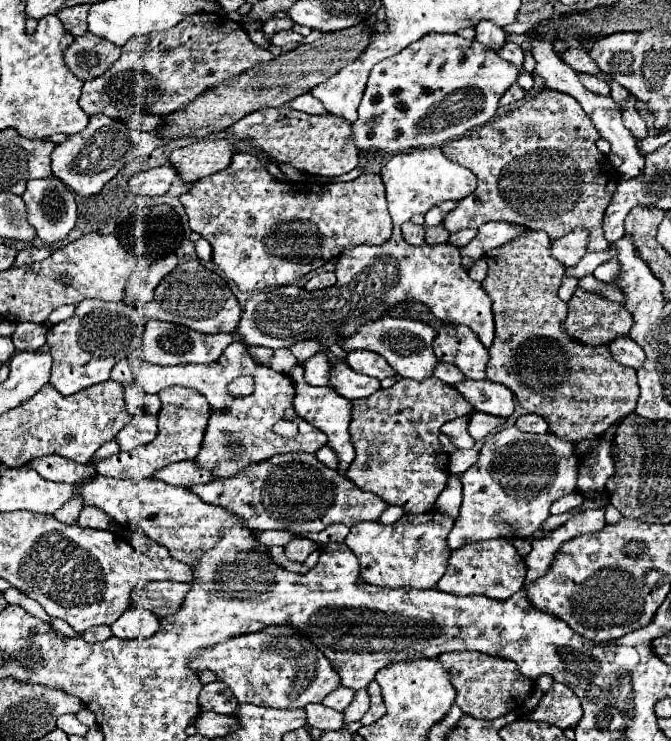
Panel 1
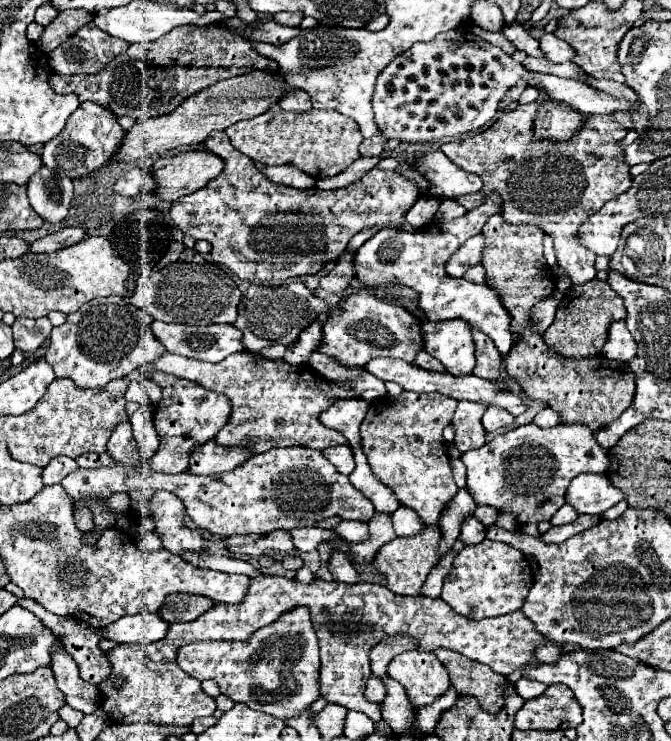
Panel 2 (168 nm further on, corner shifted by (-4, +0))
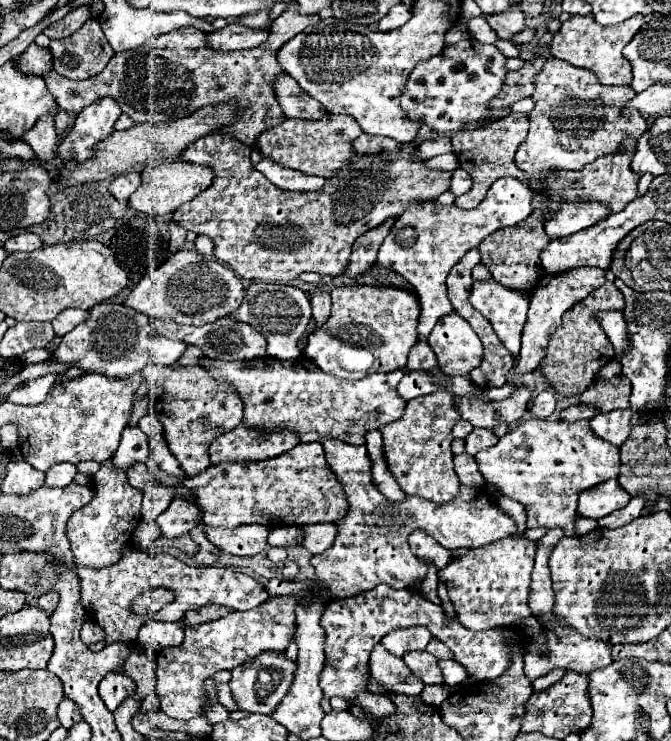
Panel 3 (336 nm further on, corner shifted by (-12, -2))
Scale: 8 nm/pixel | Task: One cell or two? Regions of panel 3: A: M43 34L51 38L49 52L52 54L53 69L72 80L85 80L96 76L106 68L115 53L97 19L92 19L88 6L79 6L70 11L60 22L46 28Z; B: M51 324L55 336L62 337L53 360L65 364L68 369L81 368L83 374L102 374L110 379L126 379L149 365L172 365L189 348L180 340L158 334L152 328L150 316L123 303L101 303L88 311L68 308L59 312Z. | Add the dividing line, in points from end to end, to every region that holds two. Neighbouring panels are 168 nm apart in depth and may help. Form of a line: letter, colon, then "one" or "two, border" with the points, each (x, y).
A: two, border (91, 19), (88, 19), (70, 35), (61, 39), (51, 40)
B: two, border (87, 311), (87, 315), (83, 320), (61, 336)

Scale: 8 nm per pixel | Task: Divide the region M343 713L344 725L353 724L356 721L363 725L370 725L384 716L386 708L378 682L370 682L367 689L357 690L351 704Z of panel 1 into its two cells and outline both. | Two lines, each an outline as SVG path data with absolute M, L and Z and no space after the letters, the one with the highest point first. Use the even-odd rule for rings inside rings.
M370 682L367 687L367 692L370 698L370 707L359 721L363 725L374 724L376 720L380 719L380 717L384 716L384 713L386 713L383 696L378 682Z
M367 689L356 691L356 695L352 699L351 704L344 710L344 725L353 724L360 721L365 712L370 707L370 698Z

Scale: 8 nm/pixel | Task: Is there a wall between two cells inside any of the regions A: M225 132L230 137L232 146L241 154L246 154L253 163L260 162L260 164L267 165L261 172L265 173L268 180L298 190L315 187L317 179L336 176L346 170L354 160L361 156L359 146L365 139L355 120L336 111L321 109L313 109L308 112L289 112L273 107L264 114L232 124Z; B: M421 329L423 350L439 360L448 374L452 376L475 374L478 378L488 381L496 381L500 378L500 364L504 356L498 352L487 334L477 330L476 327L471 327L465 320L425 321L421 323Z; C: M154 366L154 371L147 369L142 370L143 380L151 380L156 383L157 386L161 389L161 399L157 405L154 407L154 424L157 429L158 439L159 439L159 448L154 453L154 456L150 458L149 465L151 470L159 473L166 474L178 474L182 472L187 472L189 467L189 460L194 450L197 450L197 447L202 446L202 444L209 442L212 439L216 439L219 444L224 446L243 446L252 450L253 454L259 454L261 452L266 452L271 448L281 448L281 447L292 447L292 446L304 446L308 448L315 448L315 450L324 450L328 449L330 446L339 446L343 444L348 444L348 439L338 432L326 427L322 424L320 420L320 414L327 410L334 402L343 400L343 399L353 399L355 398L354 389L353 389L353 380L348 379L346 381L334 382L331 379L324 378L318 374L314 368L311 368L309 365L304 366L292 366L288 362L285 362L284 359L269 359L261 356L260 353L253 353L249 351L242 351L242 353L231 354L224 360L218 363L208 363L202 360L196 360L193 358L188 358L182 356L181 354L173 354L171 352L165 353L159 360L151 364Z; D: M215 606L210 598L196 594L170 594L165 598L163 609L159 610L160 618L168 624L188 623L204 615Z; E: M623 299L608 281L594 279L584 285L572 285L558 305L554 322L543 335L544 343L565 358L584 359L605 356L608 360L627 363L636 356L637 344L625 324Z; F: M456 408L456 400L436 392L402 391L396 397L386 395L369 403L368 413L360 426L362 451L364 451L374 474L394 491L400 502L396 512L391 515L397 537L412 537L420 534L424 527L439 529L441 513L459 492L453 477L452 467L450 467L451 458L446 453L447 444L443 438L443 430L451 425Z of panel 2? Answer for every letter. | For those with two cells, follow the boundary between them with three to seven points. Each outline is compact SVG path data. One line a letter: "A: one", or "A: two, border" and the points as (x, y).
A: two, border (267, 165), (288, 164), (316, 179)
B: two, border (471, 327), (470, 331), (475, 358), (472, 373)
C: two, border (154, 371), (196, 381), (227, 397), (231, 411), (215, 438)
D: one
E: two, border (624, 321), (616, 320), (607, 328), (607, 337), (601, 348), (601, 354)
F: two, border (400, 505), (413, 509), (425, 526)

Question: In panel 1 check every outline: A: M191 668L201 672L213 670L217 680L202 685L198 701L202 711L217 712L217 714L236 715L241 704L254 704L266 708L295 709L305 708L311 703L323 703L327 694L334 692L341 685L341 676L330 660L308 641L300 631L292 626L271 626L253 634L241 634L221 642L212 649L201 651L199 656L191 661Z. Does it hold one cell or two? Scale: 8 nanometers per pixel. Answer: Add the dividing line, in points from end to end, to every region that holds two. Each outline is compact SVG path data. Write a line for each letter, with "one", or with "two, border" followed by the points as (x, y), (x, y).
A: two, border (217, 679), (220, 679), (227, 686), (240, 704)

